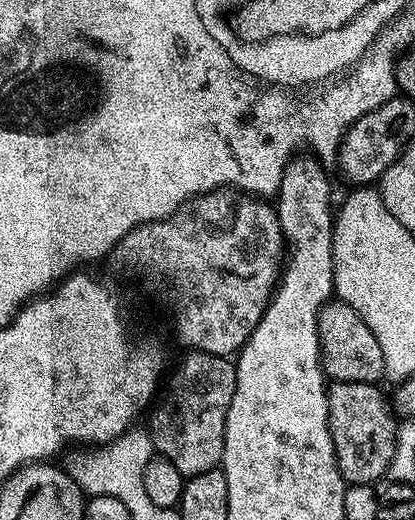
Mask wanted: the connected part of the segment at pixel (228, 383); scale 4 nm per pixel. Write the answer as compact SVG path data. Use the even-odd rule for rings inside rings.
M205 349L189 353L162 389L161 400L156 400L148 412L147 430L154 452L169 459L182 476L210 471L222 462L227 415L237 388L236 366L227 360L224 354L212 354Z

